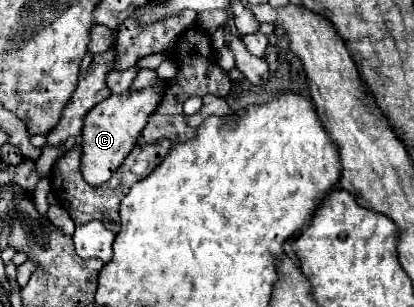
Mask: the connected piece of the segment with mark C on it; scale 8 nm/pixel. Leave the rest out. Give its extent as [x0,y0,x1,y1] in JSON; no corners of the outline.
[80,80,164,186]

